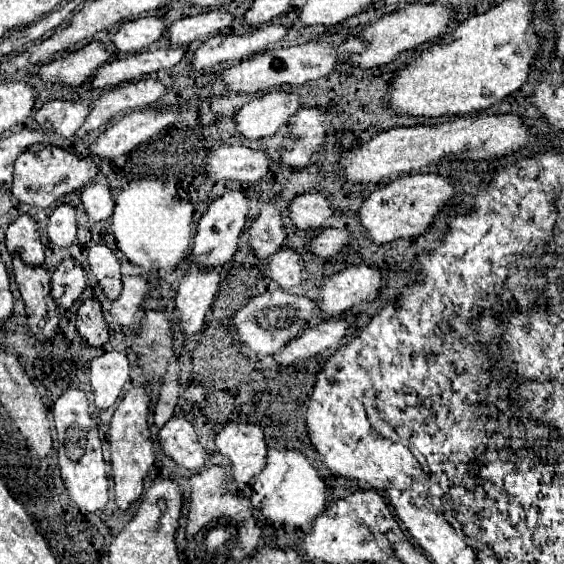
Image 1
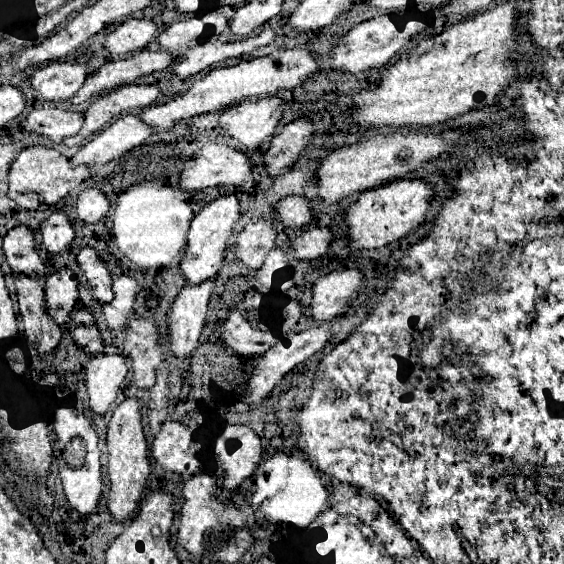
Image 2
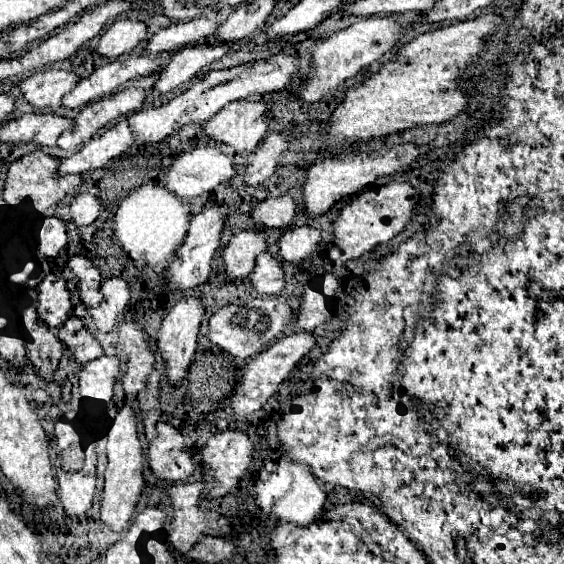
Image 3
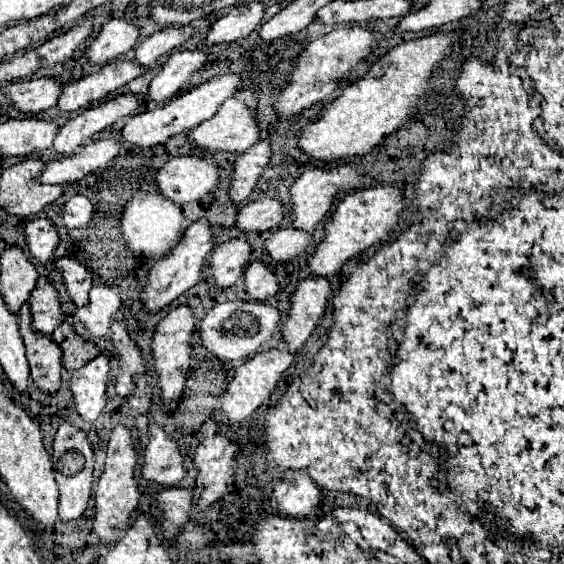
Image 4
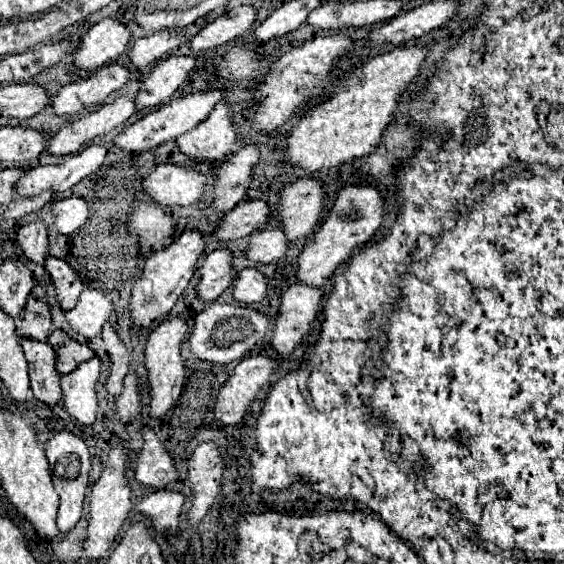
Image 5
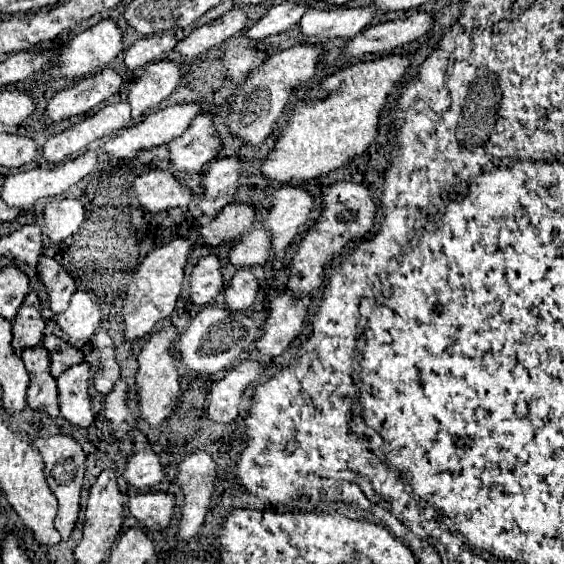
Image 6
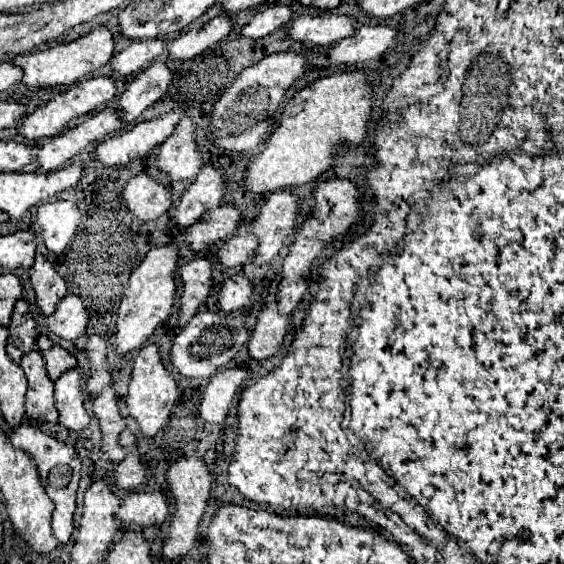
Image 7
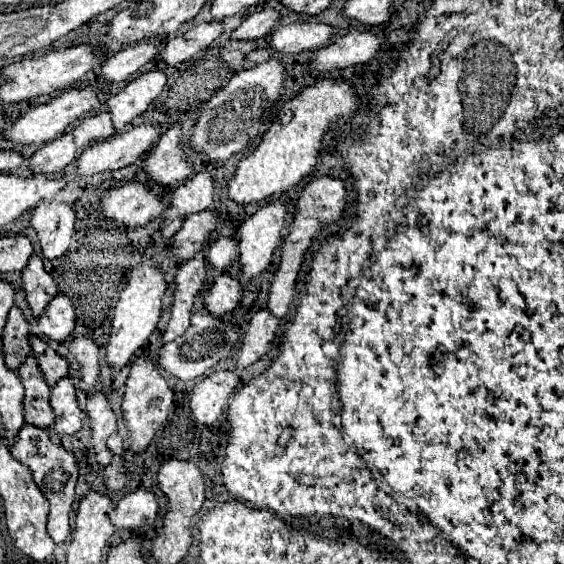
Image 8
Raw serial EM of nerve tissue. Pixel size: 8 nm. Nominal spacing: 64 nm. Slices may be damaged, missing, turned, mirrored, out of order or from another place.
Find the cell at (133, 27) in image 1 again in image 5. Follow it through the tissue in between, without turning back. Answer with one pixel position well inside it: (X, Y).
(103, 44)

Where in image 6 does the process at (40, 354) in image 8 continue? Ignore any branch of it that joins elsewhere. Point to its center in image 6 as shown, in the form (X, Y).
(62, 356)

